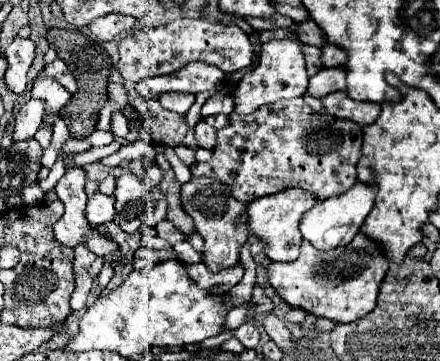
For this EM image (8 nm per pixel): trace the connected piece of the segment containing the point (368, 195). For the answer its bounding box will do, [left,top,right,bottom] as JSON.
[299,183,377,251]

